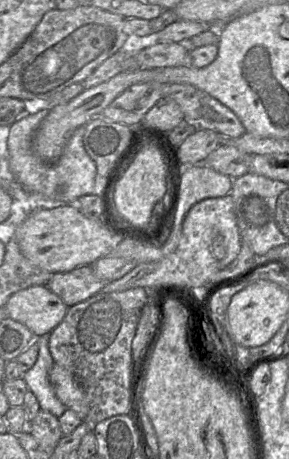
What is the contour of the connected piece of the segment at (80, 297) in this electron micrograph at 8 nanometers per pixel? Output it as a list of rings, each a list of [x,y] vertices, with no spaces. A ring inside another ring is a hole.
[[[85,265],[53,274],[46,286],[72,307],[101,292],[106,284],[96,276],[92,265]]]

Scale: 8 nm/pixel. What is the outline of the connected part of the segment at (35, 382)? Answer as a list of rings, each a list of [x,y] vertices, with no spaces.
[[[50,333],[36,339],[39,346],[38,357],[35,364],[23,374],[23,379],[28,390],[36,396],[40,408],[60,417],[67,407],[57,398],[49,380],[49,372],[54,365],[49,349]]]

